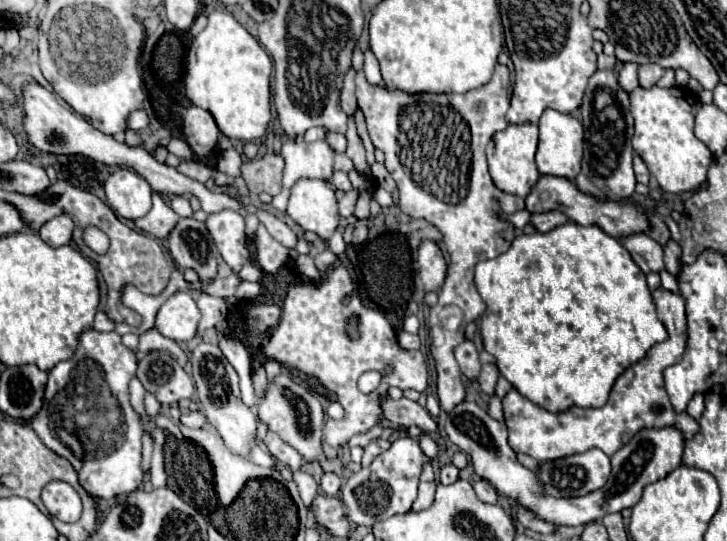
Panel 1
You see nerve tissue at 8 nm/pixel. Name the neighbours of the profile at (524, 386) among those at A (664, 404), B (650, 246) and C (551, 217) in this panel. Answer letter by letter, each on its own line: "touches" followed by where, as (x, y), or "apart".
A: touches (614, 381)
B: touches (632, 257)
C: touches (553, 228)

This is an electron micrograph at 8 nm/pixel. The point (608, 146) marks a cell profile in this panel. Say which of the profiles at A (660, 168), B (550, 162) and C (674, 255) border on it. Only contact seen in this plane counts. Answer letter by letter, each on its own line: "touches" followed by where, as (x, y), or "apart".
A: touches (633, 121)
B: touches (583, 146)
C: apart

